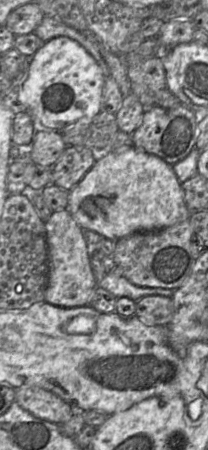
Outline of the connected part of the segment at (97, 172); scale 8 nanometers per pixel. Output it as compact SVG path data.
M134 146L99 153L91 169L69 191L66 210L83 230L94 231L113 241L138 232L157 231L174 226L189 219L191 214L185 205L184 192L172 165Z

